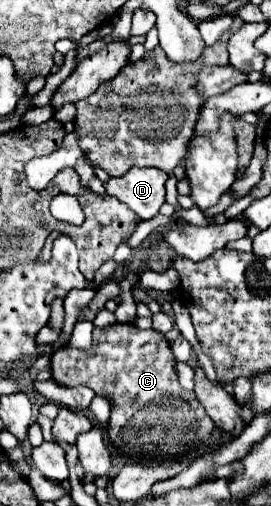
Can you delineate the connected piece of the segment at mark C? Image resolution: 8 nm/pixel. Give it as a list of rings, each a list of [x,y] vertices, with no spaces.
[[[113,323],[109,327],[95,327],[93,329],[93,355],[85,351],[61,347],[51,355],[51,375],[63,387],[77,387],[85,385],[95,391],[95,395],[109,399],[111,415],[107,425],[107,435],[111,445],[129,457],[139,457],[139,449],[149,449],[153,459],[177,459],[179,455],[187,455],[185,451],[197,451],[199,447],[209,443],[211,431],[215,425],[211,417],[205,413],[201,403],[197,401],[193,391],[185,391],[179,385],[175,373],[175,357],[163,333],[155,329],[139,329],[133,323]]]

